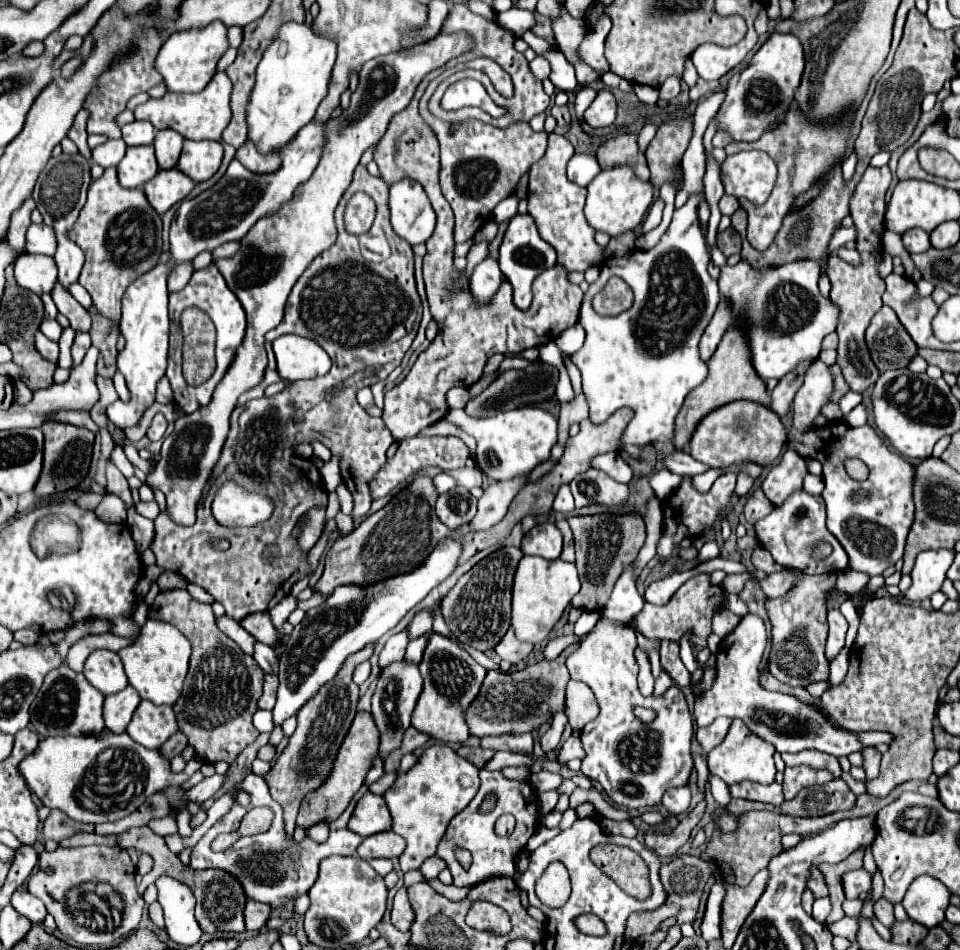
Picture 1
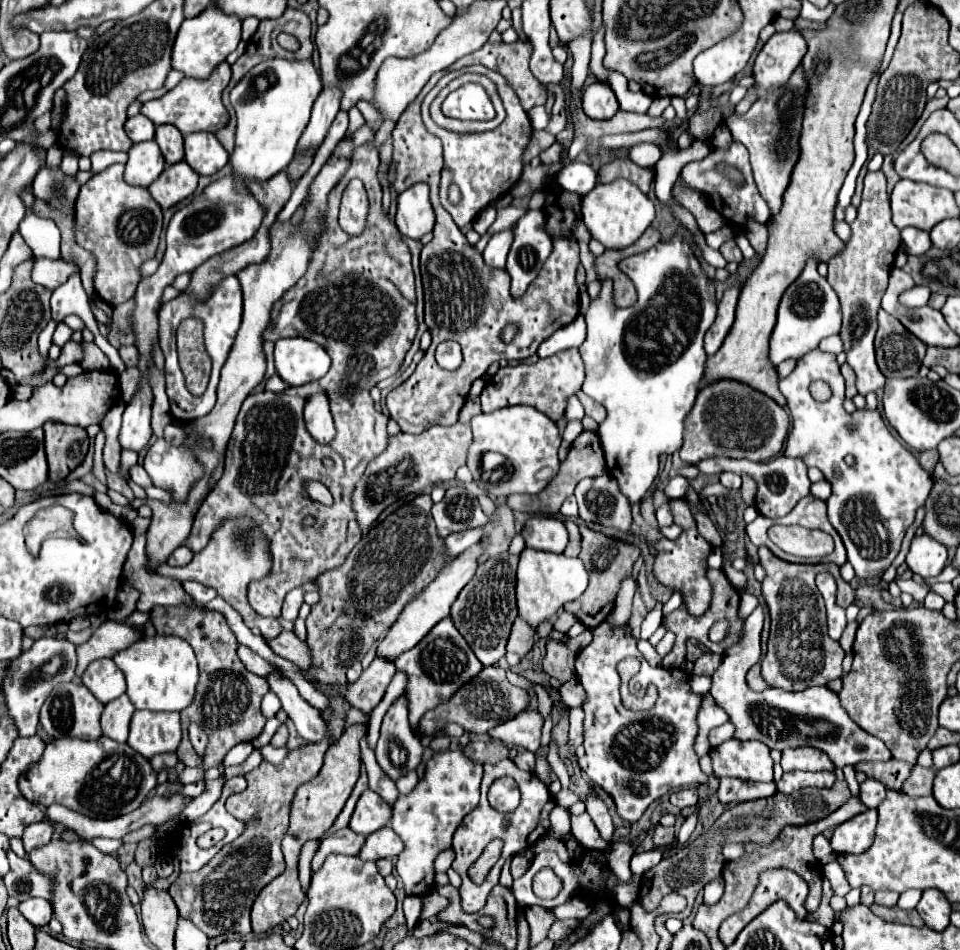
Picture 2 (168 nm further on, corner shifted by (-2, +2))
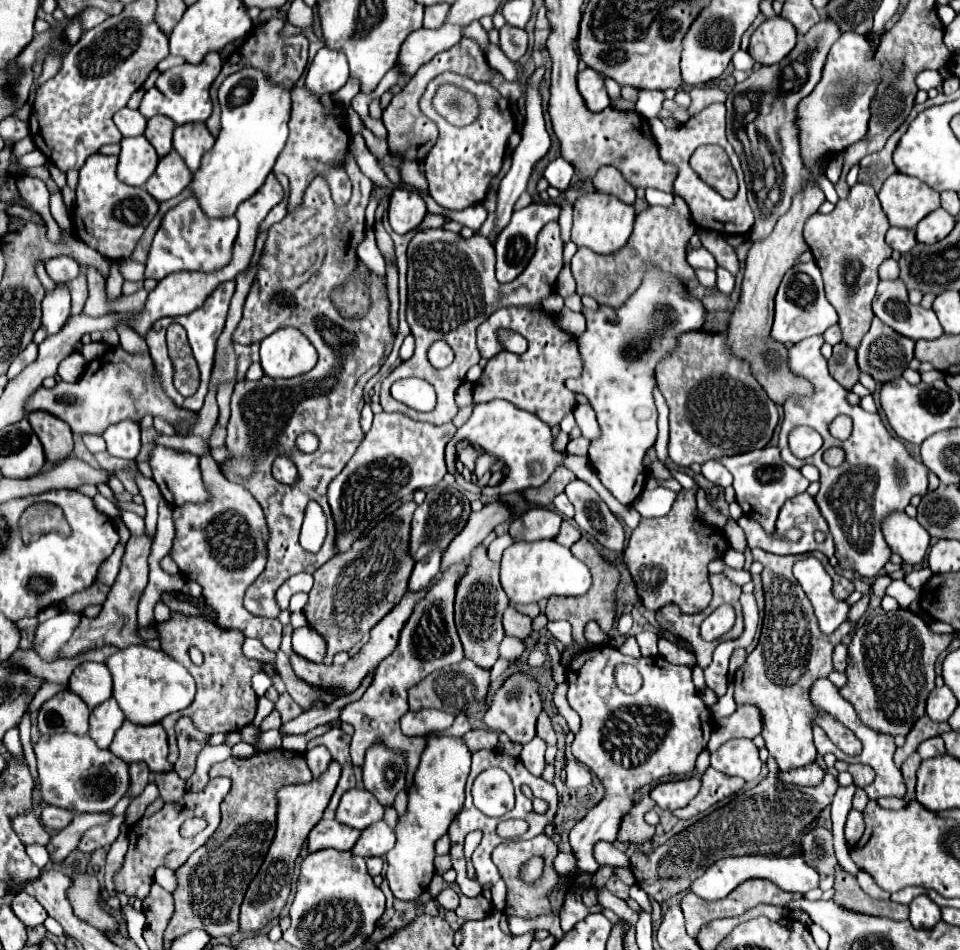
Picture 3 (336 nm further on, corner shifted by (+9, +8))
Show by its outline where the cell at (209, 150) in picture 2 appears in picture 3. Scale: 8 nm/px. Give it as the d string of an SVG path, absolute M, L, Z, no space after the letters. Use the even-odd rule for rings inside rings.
M203 122L186 123L174 129L174 149L186 159L188 169L194 173L200 167L200 159L214 147L214 137Z

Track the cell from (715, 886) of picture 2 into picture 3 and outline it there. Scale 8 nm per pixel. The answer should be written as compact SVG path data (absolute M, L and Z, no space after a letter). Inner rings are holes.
M732 857L732 859L724 859L720 863L714 863L700 879L696 879L692 883L692 893L696 893L698 897L706 899L706 901L718 901L722 897L726 897L728 893L732 893L740 883L748 881L748 879L768 879L772 883L776 883L782 891L788 893L806 893L810 889L818 887L820 875L816 869L808 867L804 863L804 859L800 857Z

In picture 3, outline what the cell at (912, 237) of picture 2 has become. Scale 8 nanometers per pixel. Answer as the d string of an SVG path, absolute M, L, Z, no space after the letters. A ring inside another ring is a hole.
M890 227L888 233L886 233L886 243L900 253L908 253L916 245L916 235L914 235L914 231L904 231L900 227Z

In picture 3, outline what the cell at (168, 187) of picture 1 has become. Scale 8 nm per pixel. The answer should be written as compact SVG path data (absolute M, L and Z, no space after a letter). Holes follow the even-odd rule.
M170 151L166 157L160 159L154 175L148 179L144 189L156 201L166 201L176 197L184 187L188 187L190 181L192 181L192 173L186 167L184 159L176 151Z

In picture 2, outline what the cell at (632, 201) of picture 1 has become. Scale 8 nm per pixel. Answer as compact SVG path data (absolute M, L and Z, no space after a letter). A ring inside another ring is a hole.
M619 177L611 183L595 185L595 189L591 189L591 193L587 193L581 201L581 215L593 239L601 241L607 249L623 249L635 243L651 225L655 219L655 207L635 183Z

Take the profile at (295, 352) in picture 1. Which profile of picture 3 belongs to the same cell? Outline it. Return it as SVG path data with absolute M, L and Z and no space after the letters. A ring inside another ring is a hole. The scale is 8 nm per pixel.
M292 327L278 329L260 343L260 363L268 377L296 377L308 373L316 365L316 349Z

